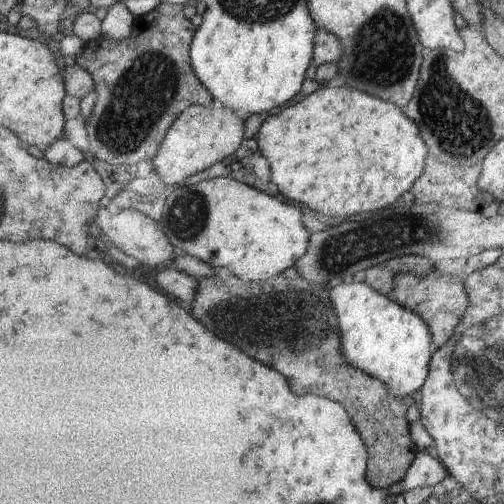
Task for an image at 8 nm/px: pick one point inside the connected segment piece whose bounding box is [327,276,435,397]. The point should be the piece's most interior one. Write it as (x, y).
(378, 337)

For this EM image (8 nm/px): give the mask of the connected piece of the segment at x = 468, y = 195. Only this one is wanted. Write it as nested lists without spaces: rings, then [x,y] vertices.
[[[426,156],[424,168],[419,179],[413,184],[410,193],[418,204],[438,203],[447,208],[464,208],[477,212],[488,203],[495,202],[491,194],[478,188],[477,182],[481,171],[481,162],[469,166],[452,166]]]

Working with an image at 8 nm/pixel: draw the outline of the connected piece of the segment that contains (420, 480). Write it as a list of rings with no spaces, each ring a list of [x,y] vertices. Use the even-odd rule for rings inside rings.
[[[418,452],[406,471],[404,478],[398,483],[405,492],[423,486],[434,486],[447,477],[448,470],[437,458],[431,458],[427,453]]]

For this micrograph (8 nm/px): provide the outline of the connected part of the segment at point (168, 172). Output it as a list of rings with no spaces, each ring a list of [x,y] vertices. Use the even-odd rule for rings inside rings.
[[[192,105],[171,126],[158,156],[152,161],[153,170],[166,184],[179,184],[185,178],[201,172],[238,150],[245,137],[243,116],[223,106]]]

